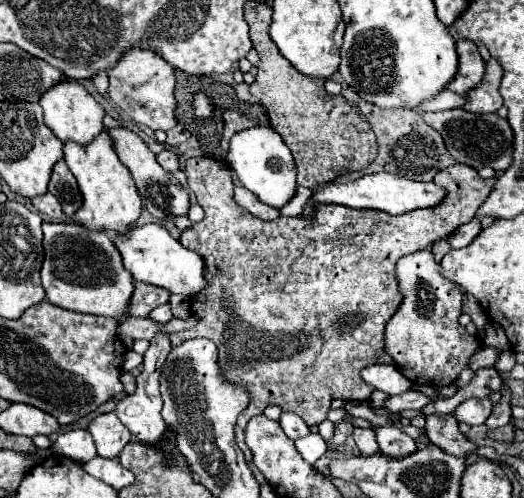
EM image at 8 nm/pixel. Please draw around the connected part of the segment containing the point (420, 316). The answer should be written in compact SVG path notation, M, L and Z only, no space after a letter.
M430 250L400 258L396 274L404 300L386 324L384 348L396 360L398 370L414 384L448 386L464 368L468 368L470 356L482 346L482 340L468 334L458 322L462 314L462 290L440 274L440 264L436 264Z

